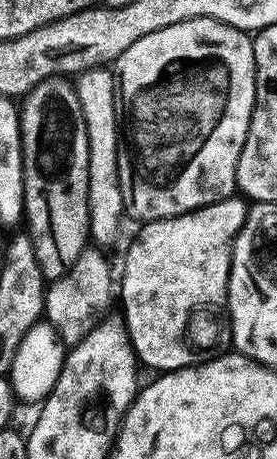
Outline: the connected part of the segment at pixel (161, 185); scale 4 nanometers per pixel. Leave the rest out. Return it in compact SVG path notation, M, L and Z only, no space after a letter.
M186 19L177 25L169 25L165 29L157 29L141 41L133 41L129 49L119 56L113 64L114 74L117 76L117 107L121 112L121 127L125 132L125 139L131 142L131 155L135 158L133 170L135 172L135 203L126 211L130 218L138 221L152 219L168 219L174 215L184 215L187 211L195 211L199 207L208 207L219 203L223 199L232 198L236 194L235 174L237 161L241 149L245 145L245 137L249 129L249 121L255 104L255 62L251 48L252 36L246 31L238 31L216 19Z

